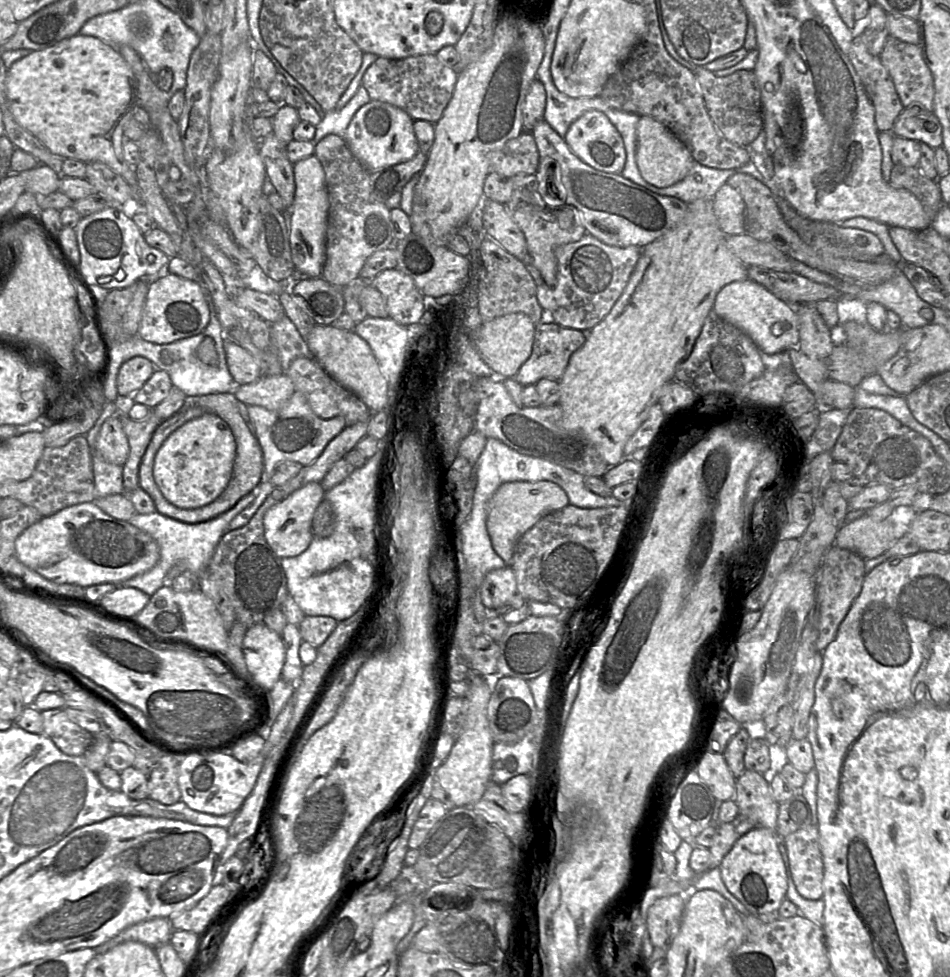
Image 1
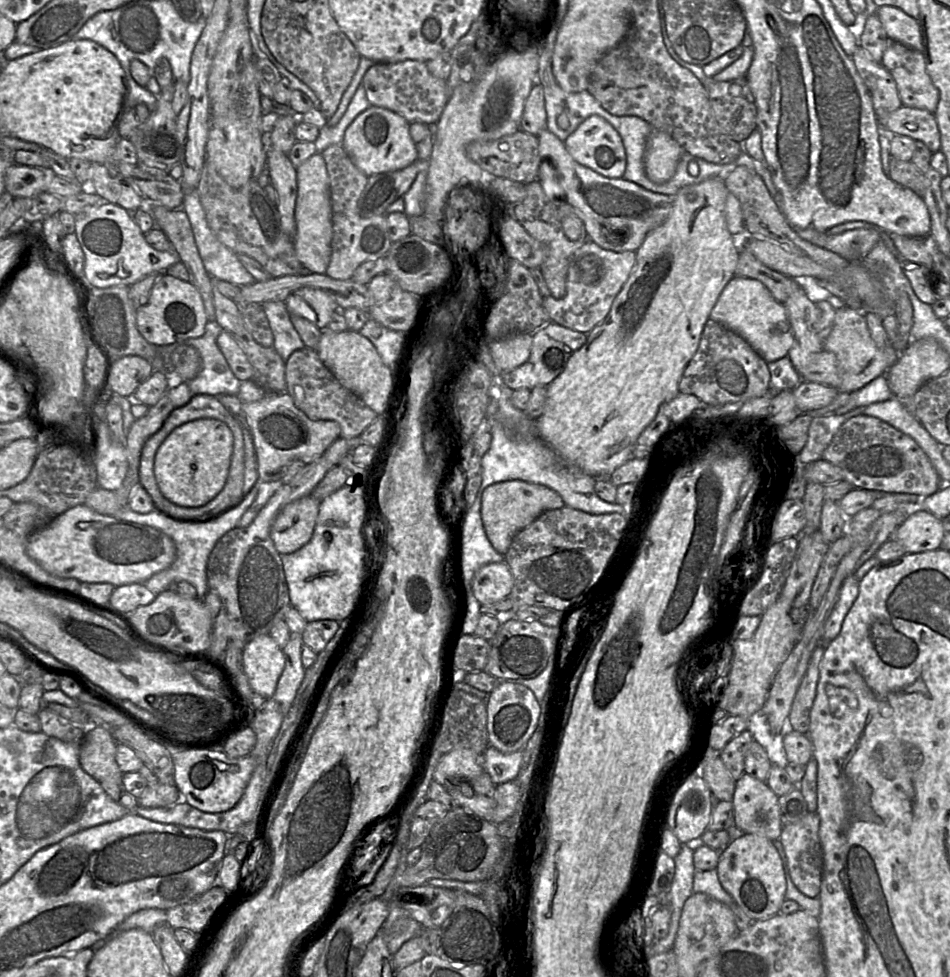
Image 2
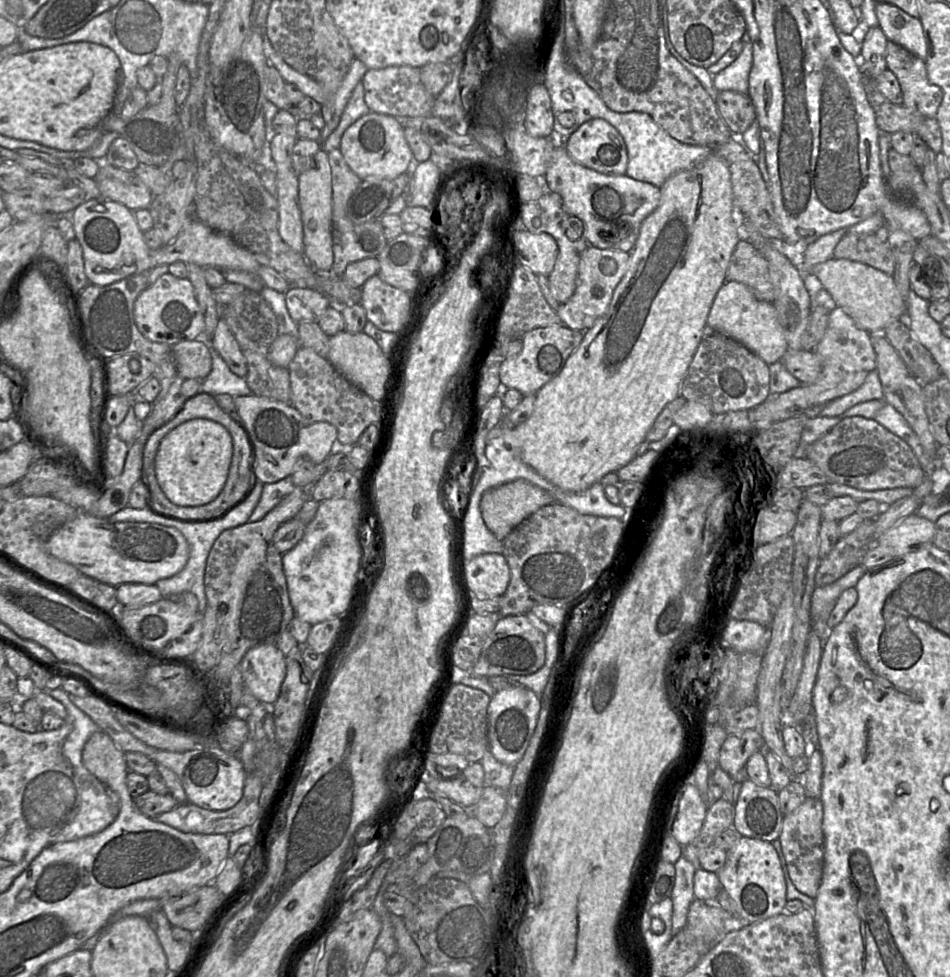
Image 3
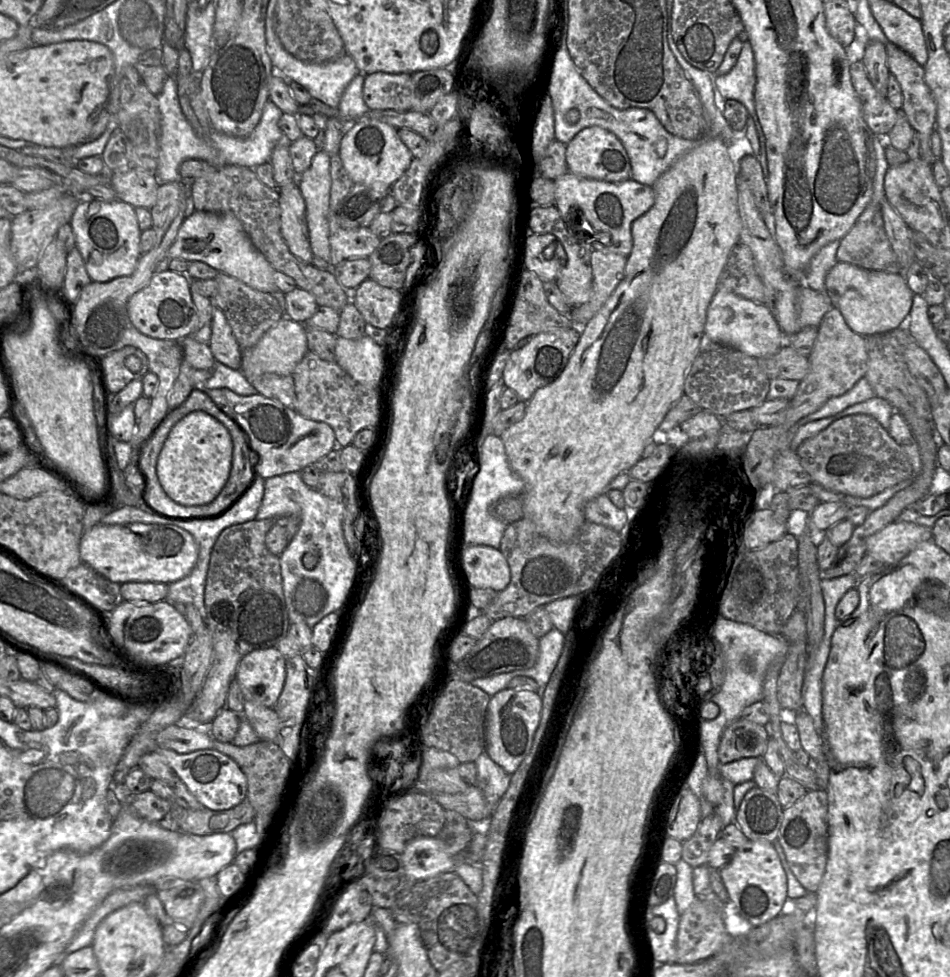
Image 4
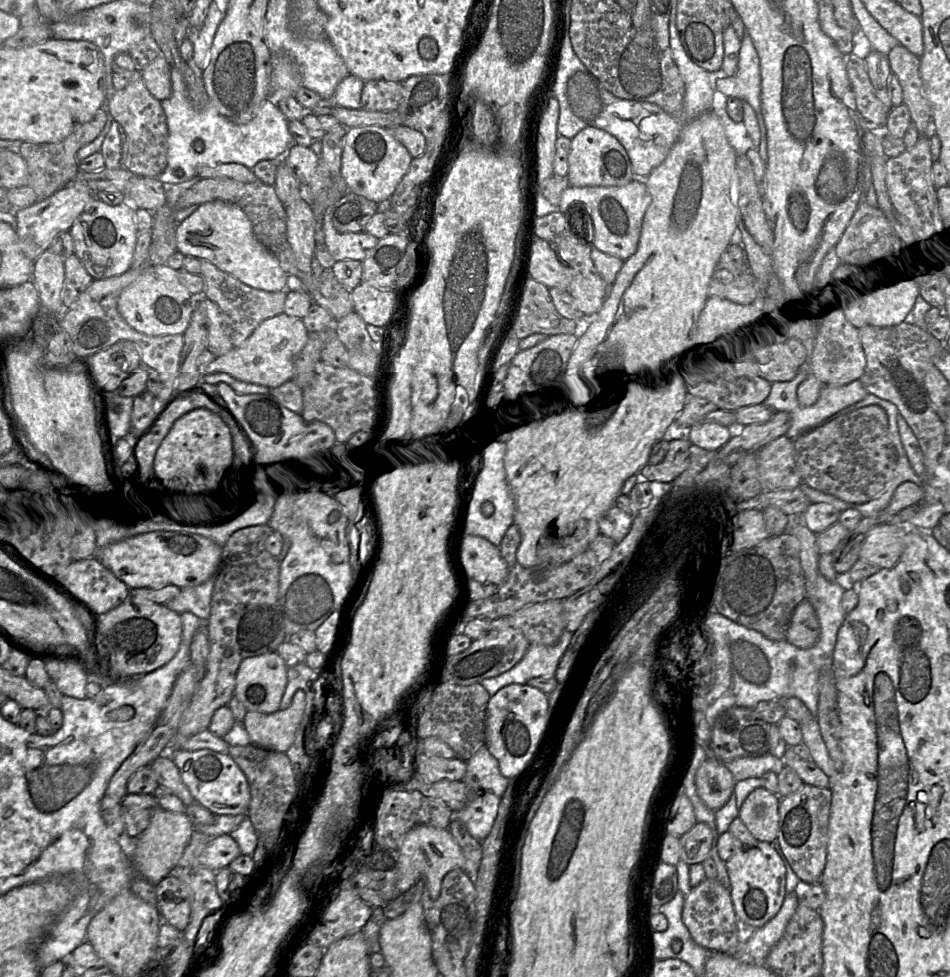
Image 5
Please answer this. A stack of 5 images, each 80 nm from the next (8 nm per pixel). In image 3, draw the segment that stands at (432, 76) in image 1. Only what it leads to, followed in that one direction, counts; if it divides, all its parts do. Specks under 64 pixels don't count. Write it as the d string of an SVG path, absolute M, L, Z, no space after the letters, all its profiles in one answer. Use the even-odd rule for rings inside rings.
M402 65L368 69L362 78L364 100L371 112L398 117L432 116L435 101L424 87L420 78L420 68Z

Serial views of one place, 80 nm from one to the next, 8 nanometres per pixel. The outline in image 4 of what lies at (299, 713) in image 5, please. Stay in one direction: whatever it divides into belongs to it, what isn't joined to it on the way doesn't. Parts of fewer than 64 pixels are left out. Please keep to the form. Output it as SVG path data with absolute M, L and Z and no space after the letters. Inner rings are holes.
M245 700L243 713L261 740L276 740L281 719L273 707Z

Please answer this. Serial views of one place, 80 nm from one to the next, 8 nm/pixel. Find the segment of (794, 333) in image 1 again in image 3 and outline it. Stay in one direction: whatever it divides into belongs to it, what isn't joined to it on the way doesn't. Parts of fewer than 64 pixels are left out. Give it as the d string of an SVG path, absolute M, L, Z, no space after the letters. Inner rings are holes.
M726 281L710 309L707 325L738 341L768 365L781 360L788 350L777 311L771 302L757 299L743 283Z

